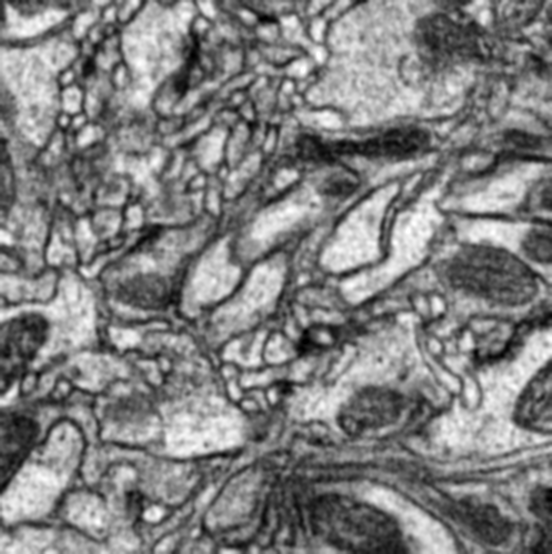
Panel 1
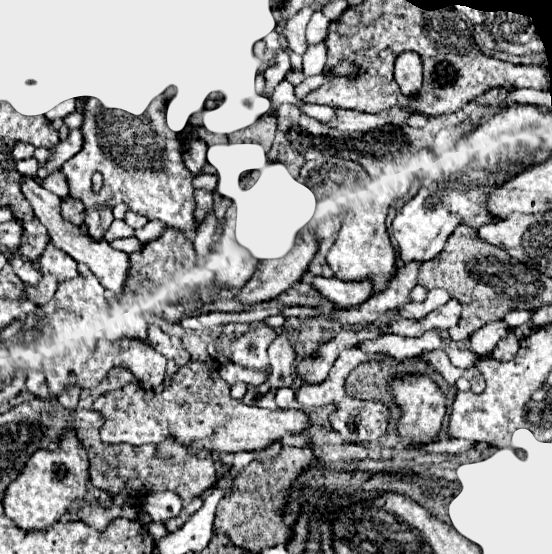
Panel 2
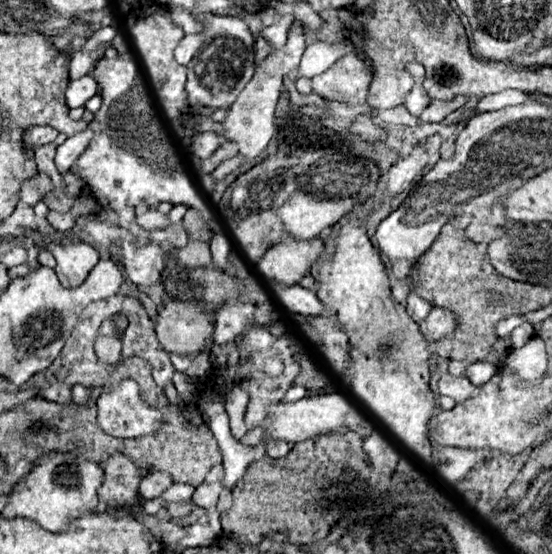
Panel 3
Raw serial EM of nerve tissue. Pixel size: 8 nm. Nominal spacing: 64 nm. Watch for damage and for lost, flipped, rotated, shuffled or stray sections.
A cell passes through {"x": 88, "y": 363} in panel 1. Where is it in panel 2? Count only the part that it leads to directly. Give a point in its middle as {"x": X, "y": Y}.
{"x": 71, "y": 363}

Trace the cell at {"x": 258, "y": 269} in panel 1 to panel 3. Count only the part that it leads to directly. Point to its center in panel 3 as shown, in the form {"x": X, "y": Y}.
{"x": 289, "y": 260}

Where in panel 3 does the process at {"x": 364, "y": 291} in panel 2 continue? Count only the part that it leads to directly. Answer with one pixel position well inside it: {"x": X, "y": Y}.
{"x": 156, "y": 140}

